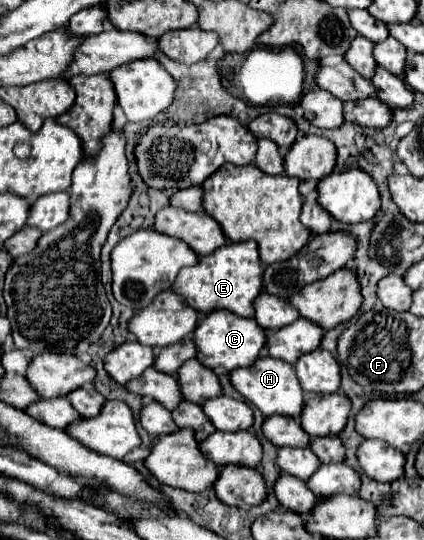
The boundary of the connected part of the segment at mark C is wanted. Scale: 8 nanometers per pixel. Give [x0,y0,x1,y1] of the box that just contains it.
[194,309,266,371]

